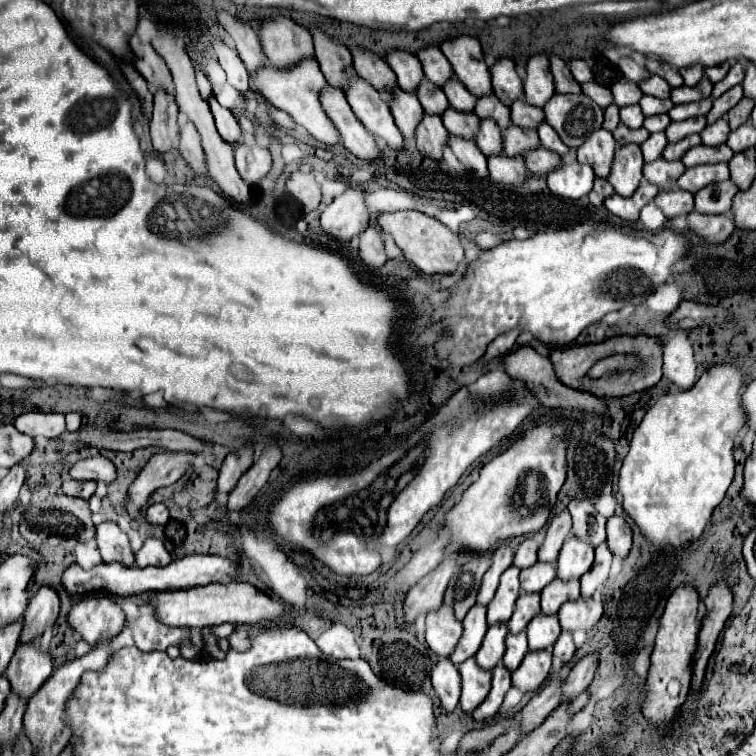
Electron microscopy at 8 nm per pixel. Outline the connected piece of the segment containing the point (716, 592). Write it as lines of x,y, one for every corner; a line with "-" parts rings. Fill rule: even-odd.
715,582
715,586
709,590
709,596
705,598
705,606
707,606
707,616
703,618
703,624
701,624
697,658
693,664
693,684
691,684
693,690
697,690
701,686
705,668
707,668
707,660
713,654
717,636
723,630
725,620
731,614
731,606
733,606
731,588
725,582

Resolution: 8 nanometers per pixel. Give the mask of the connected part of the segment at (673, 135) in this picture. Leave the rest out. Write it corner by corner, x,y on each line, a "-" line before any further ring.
697,116
697,118
689,118
689,120
681,120
681,122
671,122
665,130
667,134
667,140
669,142
677,142
689,134
695,134
695,132
701,132
705,128
705,116

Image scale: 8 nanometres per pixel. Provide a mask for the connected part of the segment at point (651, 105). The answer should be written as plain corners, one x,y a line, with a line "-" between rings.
643,96
639,100
639,106
641,106
641,110
643,110
645,116
655,116
655,114
669,112
673,108
673,102
669,98
661,100
661,98
655,98
655,96

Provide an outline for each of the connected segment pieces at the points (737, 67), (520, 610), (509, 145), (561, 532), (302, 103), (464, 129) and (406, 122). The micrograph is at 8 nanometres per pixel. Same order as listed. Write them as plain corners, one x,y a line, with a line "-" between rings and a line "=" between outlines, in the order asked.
735,62
735,64
729,68
727,76
713,86
713,94
711,94
711,96
713,96
713,98
719,98
723,92
727,92
729,88
733,88
735,84
741,84
741,82
743,82
743,76
745,76
743,66
741,66
739,62
=
525,592
525,594
521,594
521,596
517,598
515,612
513,612
511,620
507,622
511,634
517,634
517,632
525,630
525,626
529,624
529,620
531,620
535,614
541,612
539,602
541,602
541,596
539,596
539,594
527,594
527,592
=
509,126
507,130
503,130
503,154
505,156
517,156
523,154
525,150
533,148
539,144
537,132
535,130
525,130
521,126
=
563,510
559,514
553,516
549,528
547,528
547,536
543,546
539,548
539,560
541,562
555,562
557,554
565,542
565,538
571,534
571,514
569,510
=
303,58
301,62
297,62
295,66
289,66
289,68
275,68
273,64
261,66
261,70
257,70
257,74
249,80
249,86
253,90
259,90
275,108
287,112
315,140
333,146
339,142
339,134
319,104
319,92
325,88
325,84
327,84
325,76
321,74
319,64
313,58
=
447,108
443,112
443,124
445,128
451,132
451,134
457,134
457,136
463,136
463,138
473,138
473,134
477,132
477,126
479,126
479,116
475,112
459,112
455,108
=
399,86
389,90
389,94
391,94
389,106
391,106
391,114
395,118
395,124
401,130
407,148
415,152
417,148
415,148
415,142
413,142
413,130
417,128
417,122
421,122
423,108
421,108
421,104
419,104
415,94
399,90

